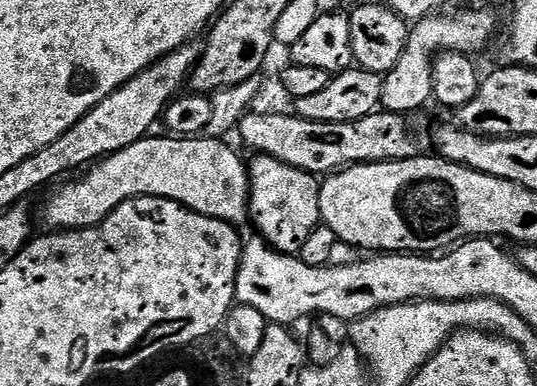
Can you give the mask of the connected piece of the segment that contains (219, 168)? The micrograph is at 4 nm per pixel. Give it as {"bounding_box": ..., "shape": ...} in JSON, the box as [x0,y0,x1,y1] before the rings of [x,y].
{"bounding_box":[43,136,249,232],"shape":[[[206,136],[155,137],[145,137],[137,144],[129,144],[129,148],[94,163],[90,169],[76,177],[80,177],[76,182],[64,181],[59,184],[64,184],[64,186],[56,185],[50,191],[52,194],[48,196],[47,203],[43,206],[43,218],[51,225],[48,227],[62,232],[84,230],[95,226],[112,214],[127,198],[168,198],[179,202],[182,206],[189,207],[198,214],[204,214],[210,218],[220,218],[222,222],[240,224],[239,222],[246,223],[248,221],[249,179],[247,166],[235,155],[233,147],[226,146],[228,143],[224,139]]]}

